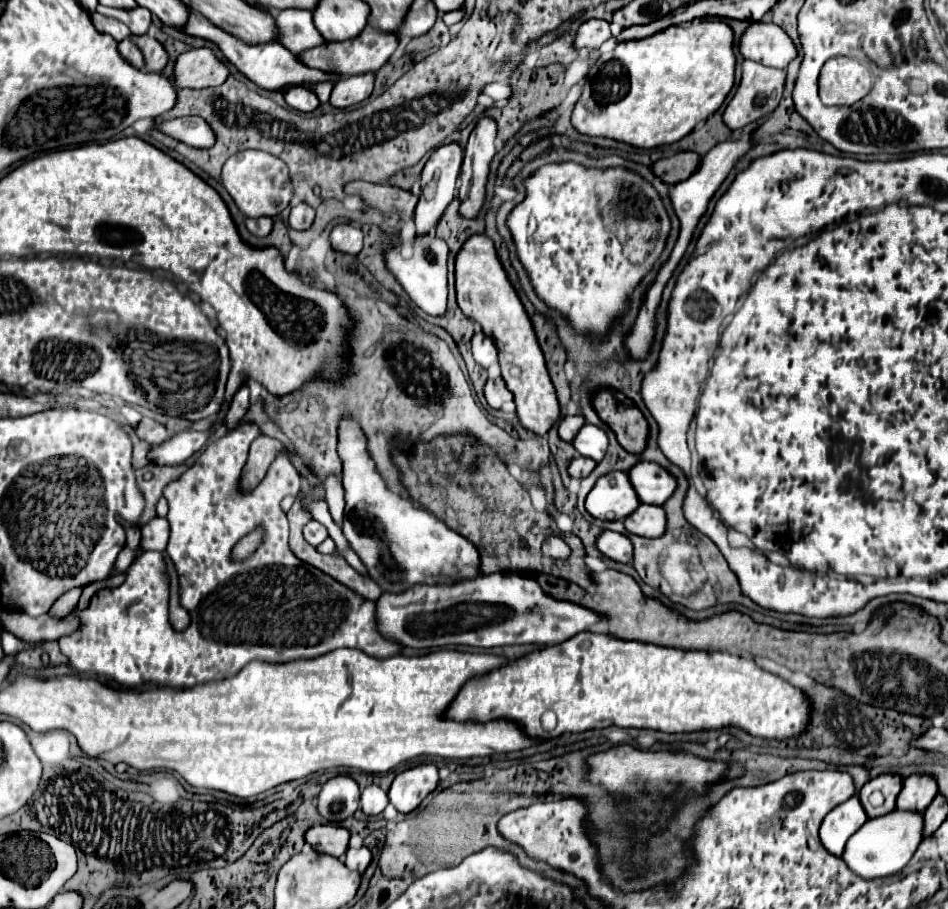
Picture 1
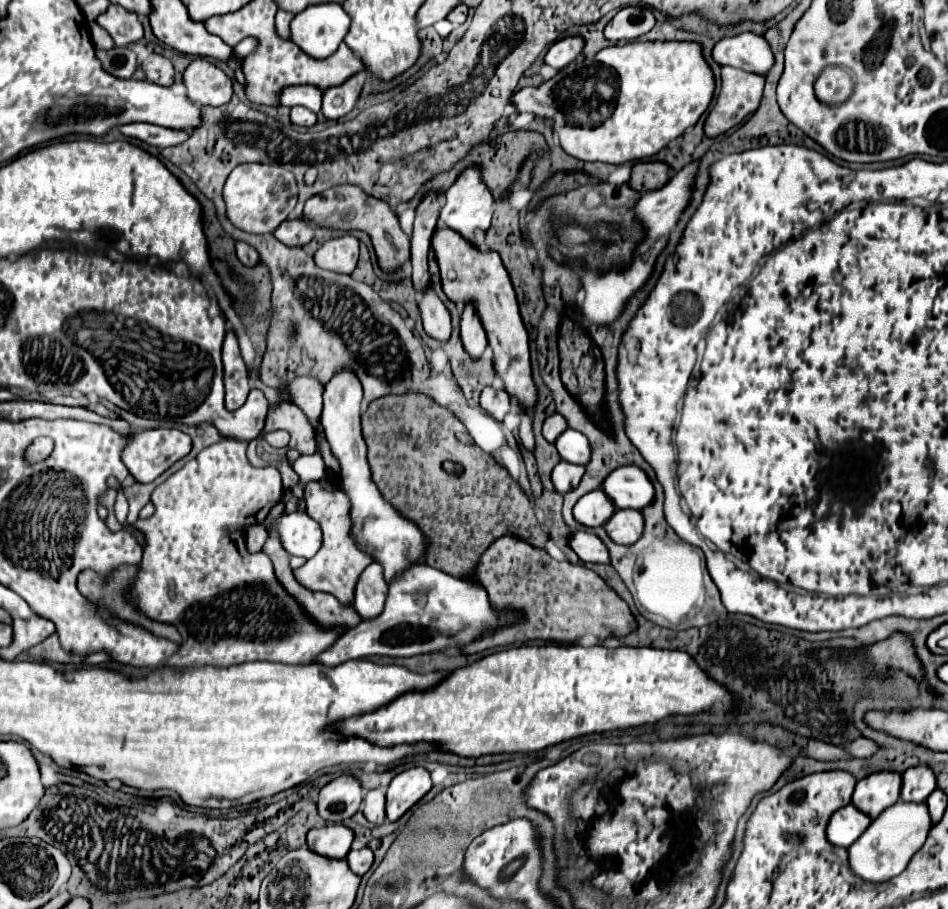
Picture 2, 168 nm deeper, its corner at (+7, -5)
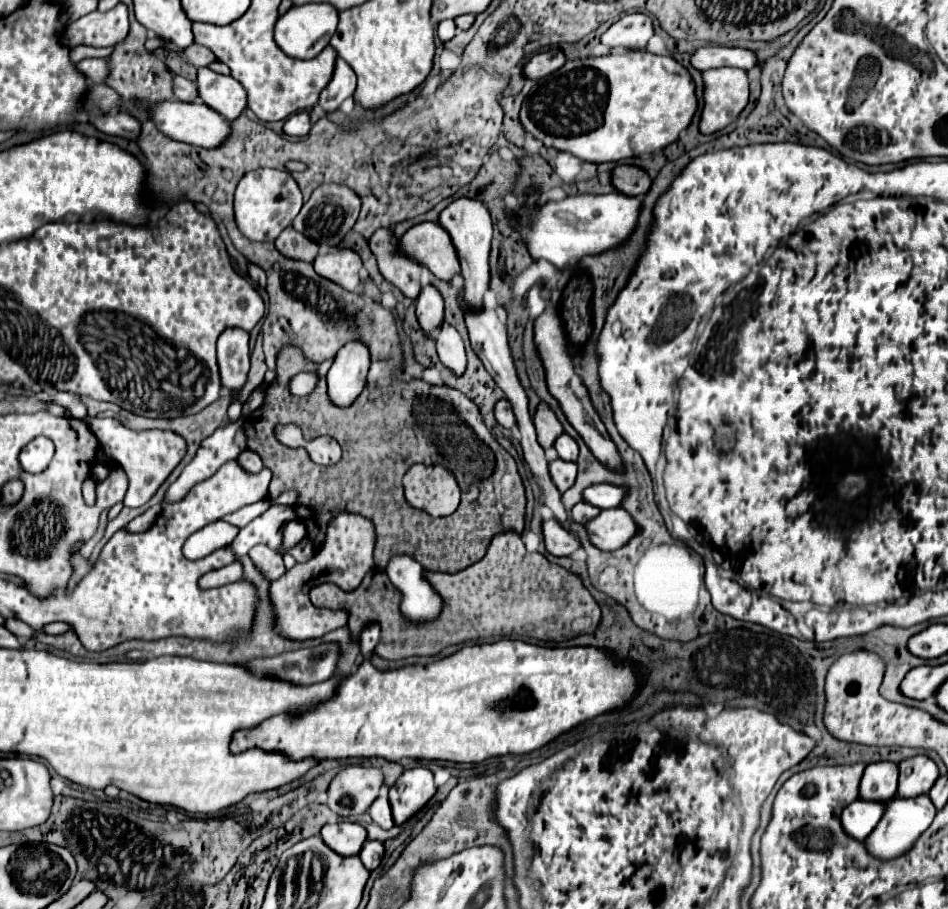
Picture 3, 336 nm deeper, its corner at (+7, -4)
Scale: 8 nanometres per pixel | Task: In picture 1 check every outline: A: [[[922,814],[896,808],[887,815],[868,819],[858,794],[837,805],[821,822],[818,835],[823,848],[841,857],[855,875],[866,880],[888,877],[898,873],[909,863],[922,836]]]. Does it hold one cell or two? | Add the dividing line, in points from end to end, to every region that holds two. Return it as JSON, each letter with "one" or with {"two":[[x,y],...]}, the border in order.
{"A":{"two":[[868,820],[847,840],[841,856]]}}

